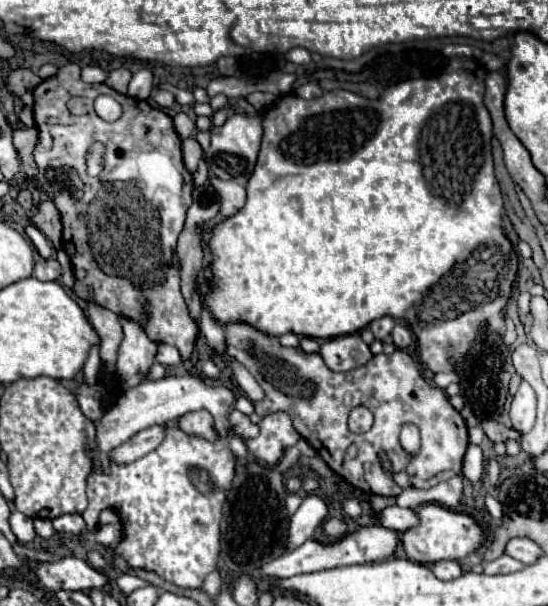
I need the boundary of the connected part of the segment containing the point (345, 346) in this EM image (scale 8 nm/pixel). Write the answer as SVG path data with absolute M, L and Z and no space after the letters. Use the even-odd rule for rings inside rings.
M347 334L347 336L325 340L321 344L319 354L325 360L325 364L335 372L353 370L357 366L367 364L367 360L373 358L369 346L361 340L359 334Z

